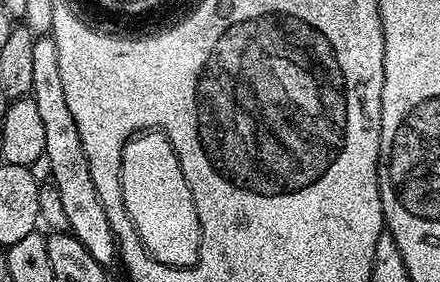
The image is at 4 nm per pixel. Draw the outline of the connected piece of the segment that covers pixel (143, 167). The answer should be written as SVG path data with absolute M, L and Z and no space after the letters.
M138 132L121 153L121 195L139 232L139 240L159 264L194 266L201 251L201 225L191 188L169 137L160 132Z

